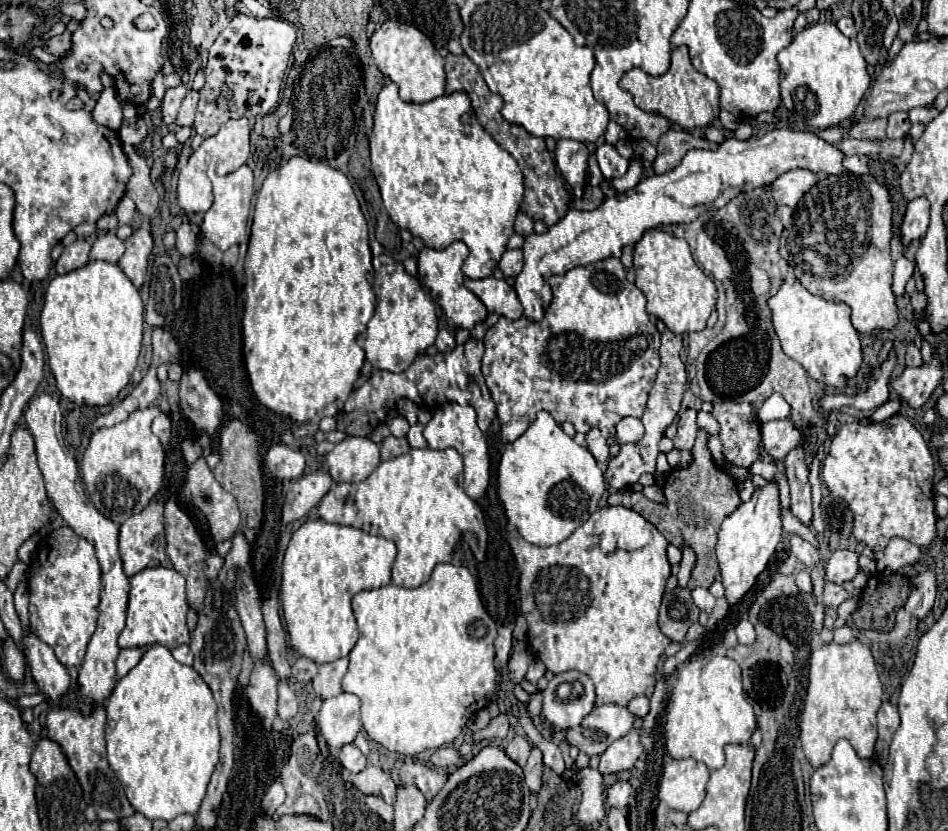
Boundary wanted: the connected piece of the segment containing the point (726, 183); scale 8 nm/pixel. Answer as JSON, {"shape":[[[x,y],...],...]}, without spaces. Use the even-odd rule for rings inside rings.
{"shape":[[[774,129],[758,139],[726,139],[716,151],[692,149],[670,173],[646,177],[634,189],[606,199],[594,211],[570,209],[564,219],[548,229],[548,233],[532,233],[524,241],[524,269],[514,283],[524,307],[524,317],[530,321],[540,321],[544,317],[552,301],[552,289],[544,281],[546,273],[560,270],[564,273],[568,269],[564,265],[578,267],[606,257],[620,257],[622,247],[634,245],[646,229],[672,223],[692,223],[704,211],[722,209],[738,193],[772,185],[786,171],[802,167],[812,173],[824,171],[828,175],[840,175],[844,173],[842,159],[842,151],[810,131]]]}

